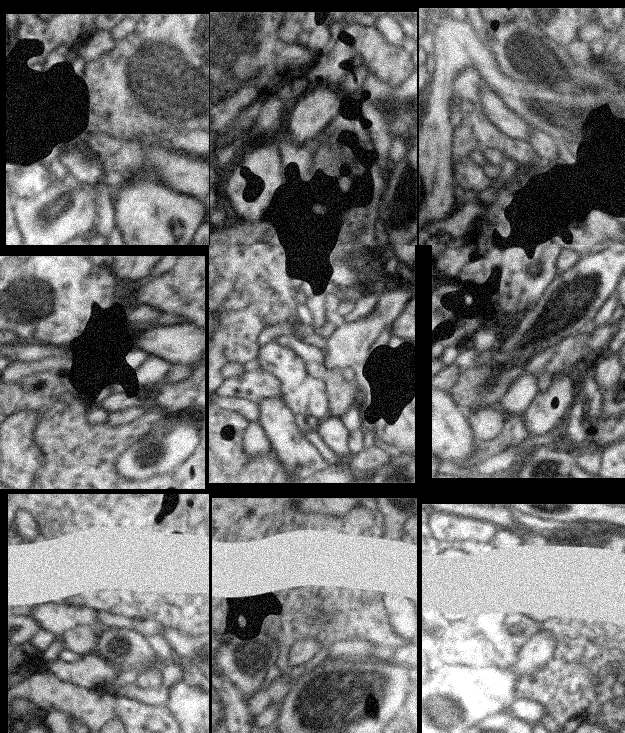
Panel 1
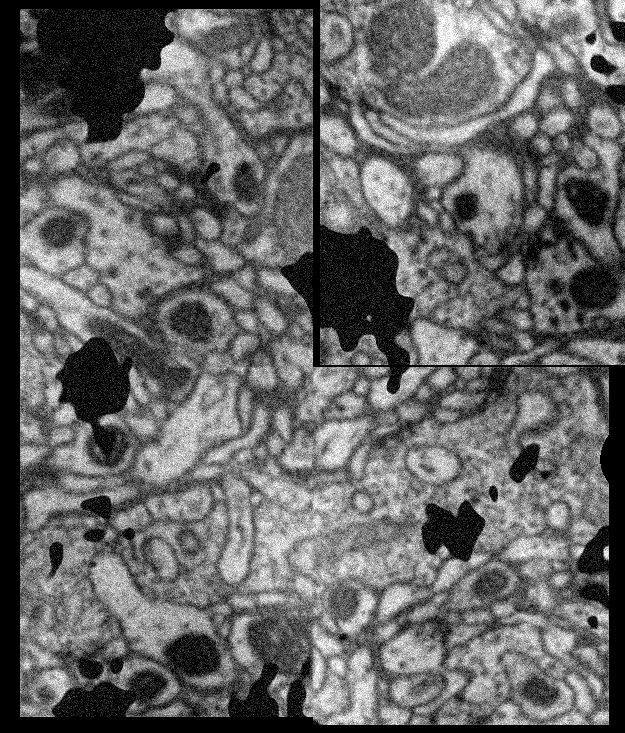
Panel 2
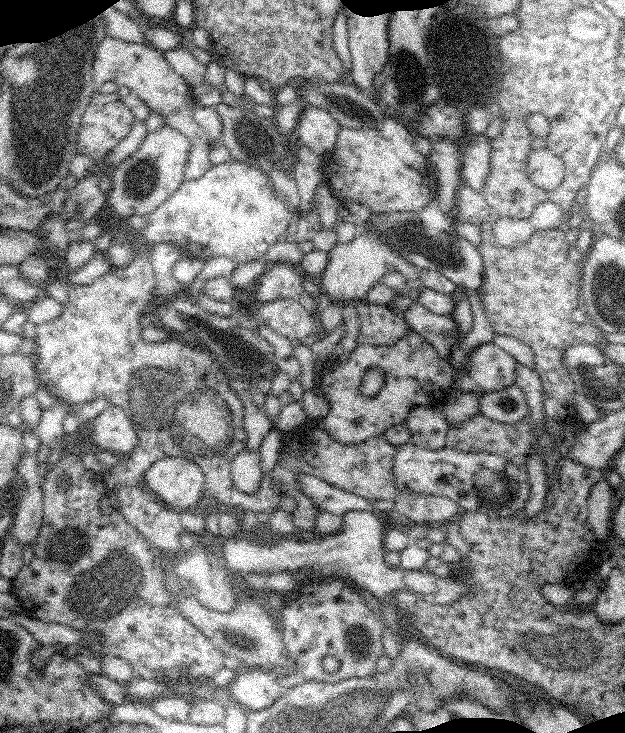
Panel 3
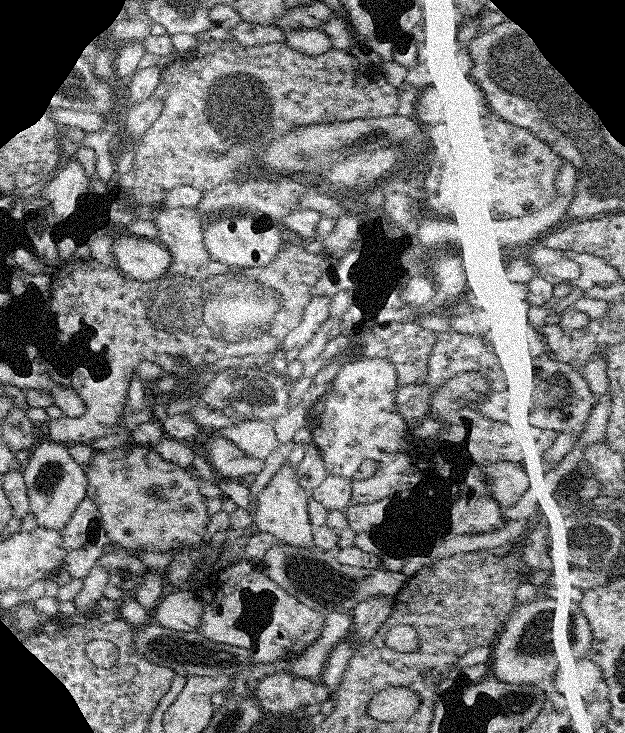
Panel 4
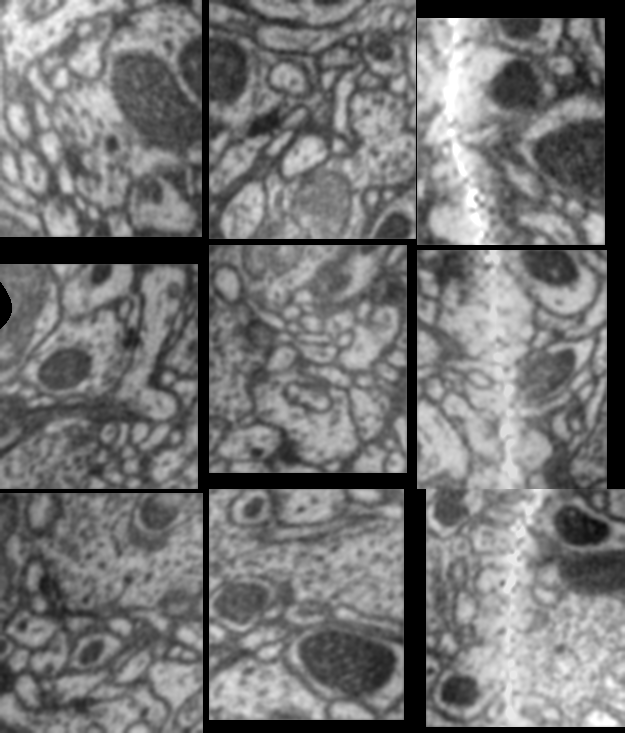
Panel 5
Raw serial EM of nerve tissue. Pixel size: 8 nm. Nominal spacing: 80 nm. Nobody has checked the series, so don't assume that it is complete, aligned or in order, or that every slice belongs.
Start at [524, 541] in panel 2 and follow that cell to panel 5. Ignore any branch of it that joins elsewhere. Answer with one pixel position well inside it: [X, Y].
[28, 630]

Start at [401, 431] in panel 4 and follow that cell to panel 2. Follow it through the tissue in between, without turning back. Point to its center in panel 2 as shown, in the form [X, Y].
[328, 381]

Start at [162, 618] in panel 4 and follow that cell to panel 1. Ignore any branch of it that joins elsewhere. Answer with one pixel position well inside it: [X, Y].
[546, 412]

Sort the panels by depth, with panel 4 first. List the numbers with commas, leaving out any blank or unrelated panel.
4, 3, 5, 1, 2

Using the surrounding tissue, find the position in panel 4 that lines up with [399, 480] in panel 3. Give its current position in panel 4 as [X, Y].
[450, 360]

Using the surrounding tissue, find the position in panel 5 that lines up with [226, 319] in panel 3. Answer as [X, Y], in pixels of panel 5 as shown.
[374, 267]

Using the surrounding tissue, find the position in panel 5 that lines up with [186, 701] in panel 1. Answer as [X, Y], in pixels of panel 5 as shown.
[166, 680]

